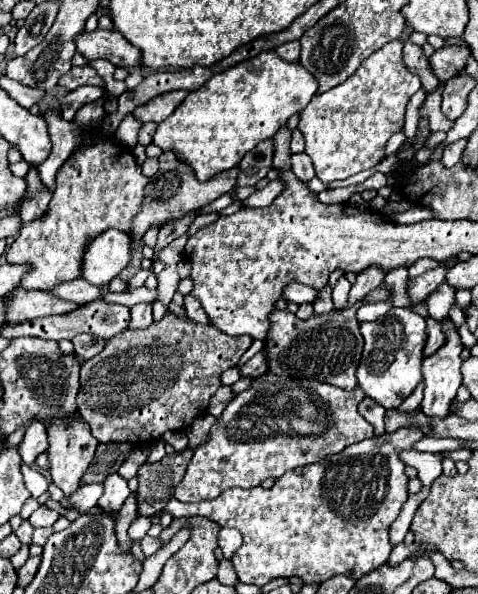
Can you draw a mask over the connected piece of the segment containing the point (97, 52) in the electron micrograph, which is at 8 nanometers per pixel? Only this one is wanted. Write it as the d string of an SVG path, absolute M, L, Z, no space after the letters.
M93 30L77 36L77 52L89 62L105 58L115 66L139 66L141 52L129 44L117 30Z

